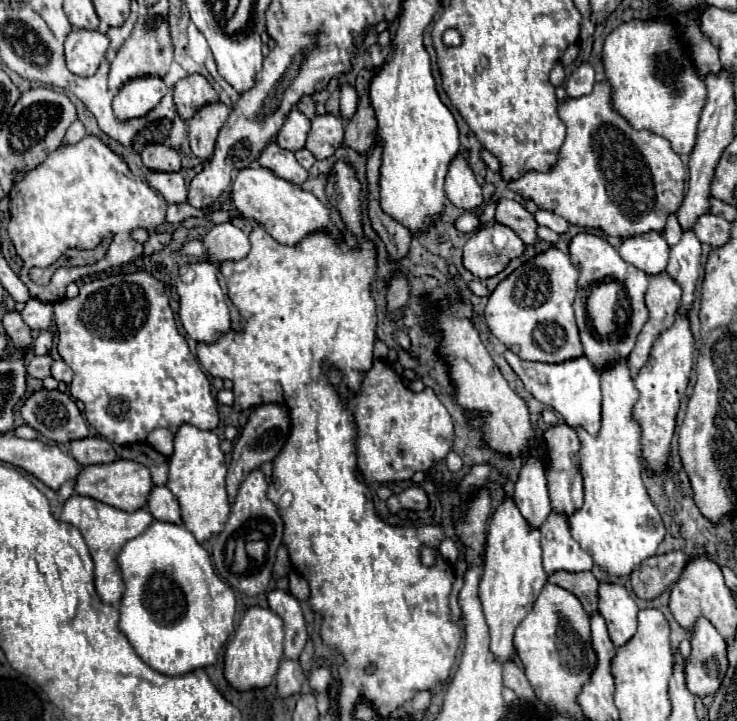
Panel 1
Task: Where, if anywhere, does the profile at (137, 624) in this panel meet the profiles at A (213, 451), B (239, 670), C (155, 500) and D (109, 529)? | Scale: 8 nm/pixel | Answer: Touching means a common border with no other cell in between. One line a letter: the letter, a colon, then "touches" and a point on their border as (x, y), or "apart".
A: touches (192, 534)
B: touches (232, 634)
C: touches (168, 521)
D: touches (118, 563)

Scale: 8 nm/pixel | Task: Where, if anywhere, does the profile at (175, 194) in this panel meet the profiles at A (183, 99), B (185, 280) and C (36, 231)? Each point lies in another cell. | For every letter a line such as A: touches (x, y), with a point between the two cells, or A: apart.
A: apart
B: apart
C: touches (156, 190)

